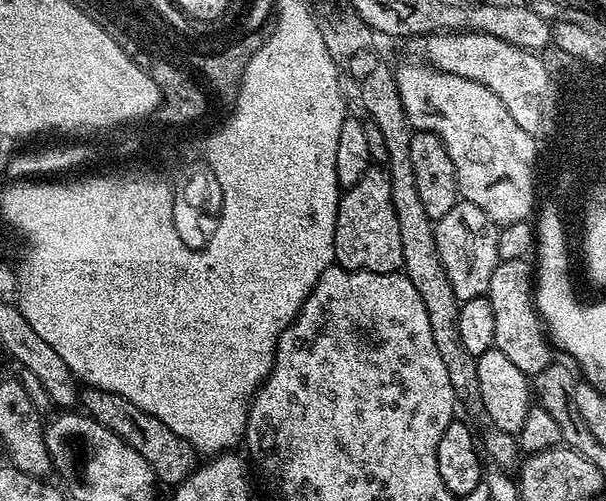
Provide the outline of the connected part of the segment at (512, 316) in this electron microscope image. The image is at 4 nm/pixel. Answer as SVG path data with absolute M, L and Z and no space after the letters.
M528 259L501 260L493 268L489 288L485 295L489 304L493 304L495 326L494 349L505 352L505 356L521 372L534 376L545 372L553 360L553 343L547 337L543 322L535 307L535 287L533 285L533 266Z

